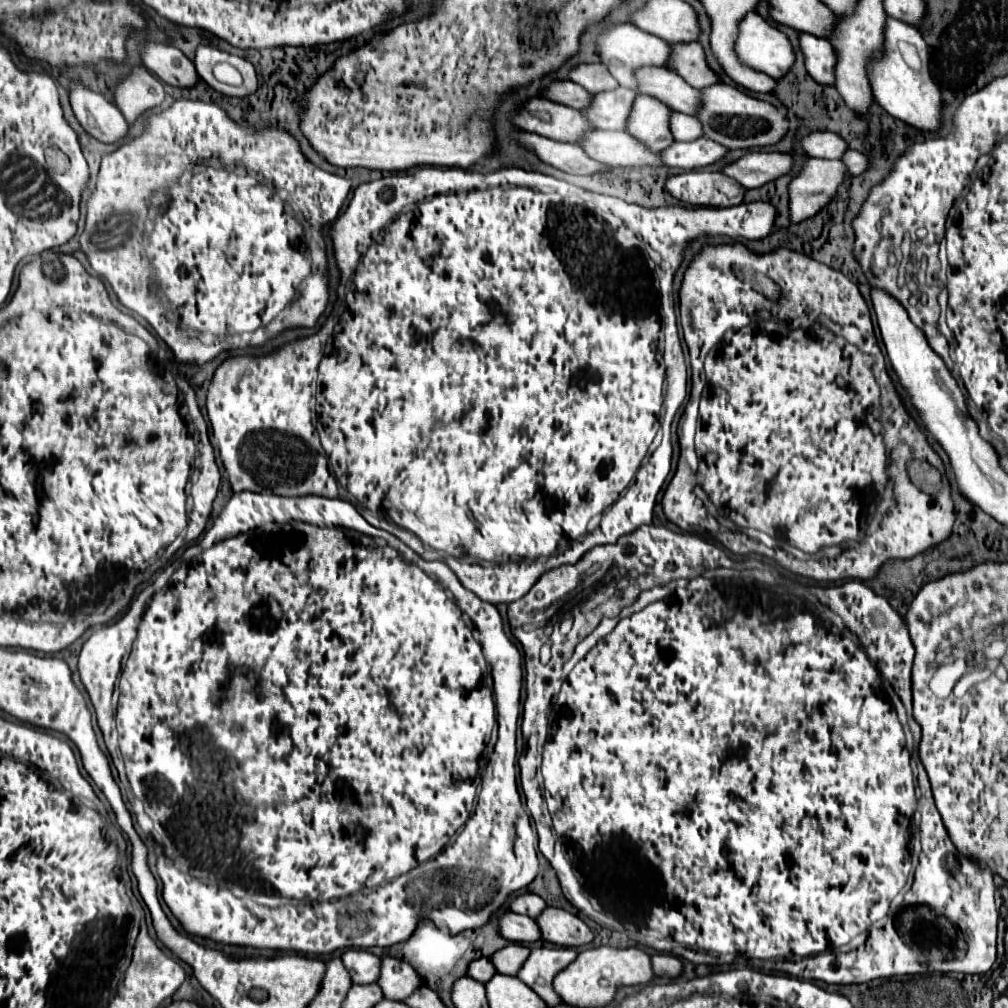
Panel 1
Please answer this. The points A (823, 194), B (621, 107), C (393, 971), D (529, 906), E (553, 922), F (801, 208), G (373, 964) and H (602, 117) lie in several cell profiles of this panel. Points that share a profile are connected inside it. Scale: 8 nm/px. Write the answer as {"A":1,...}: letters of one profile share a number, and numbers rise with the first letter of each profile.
{"A":1,"B":2,"C":3,"D":4,"E":5,"F":1,"G":6,"H":2}

